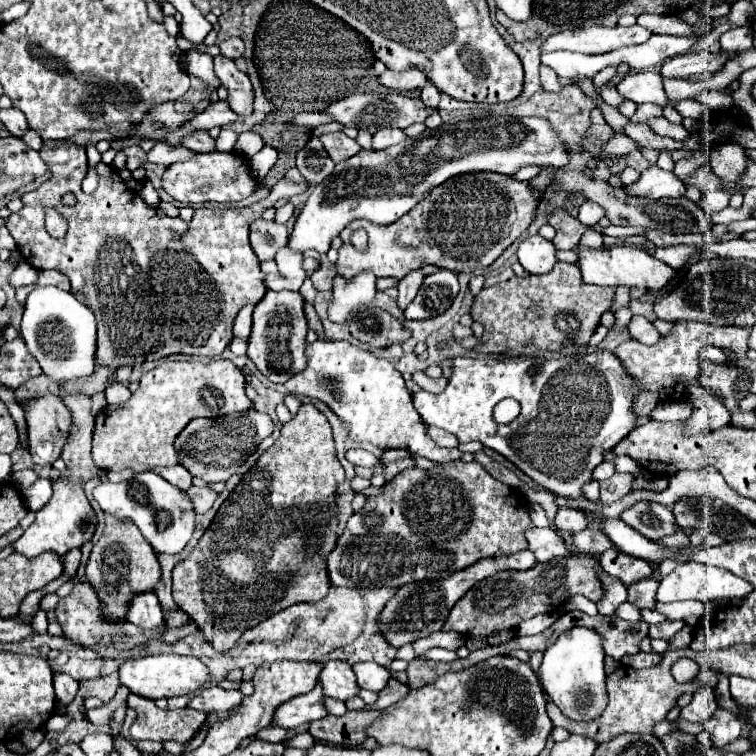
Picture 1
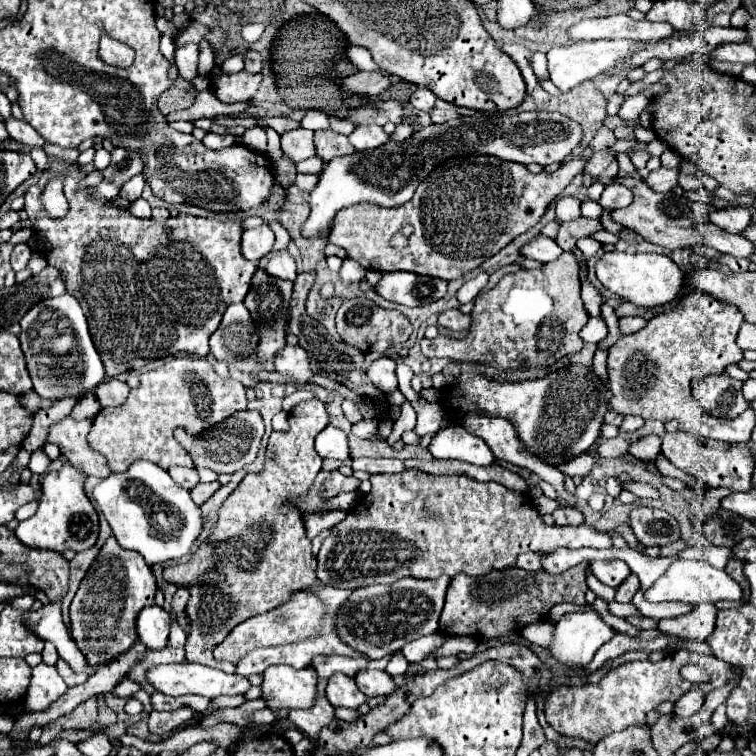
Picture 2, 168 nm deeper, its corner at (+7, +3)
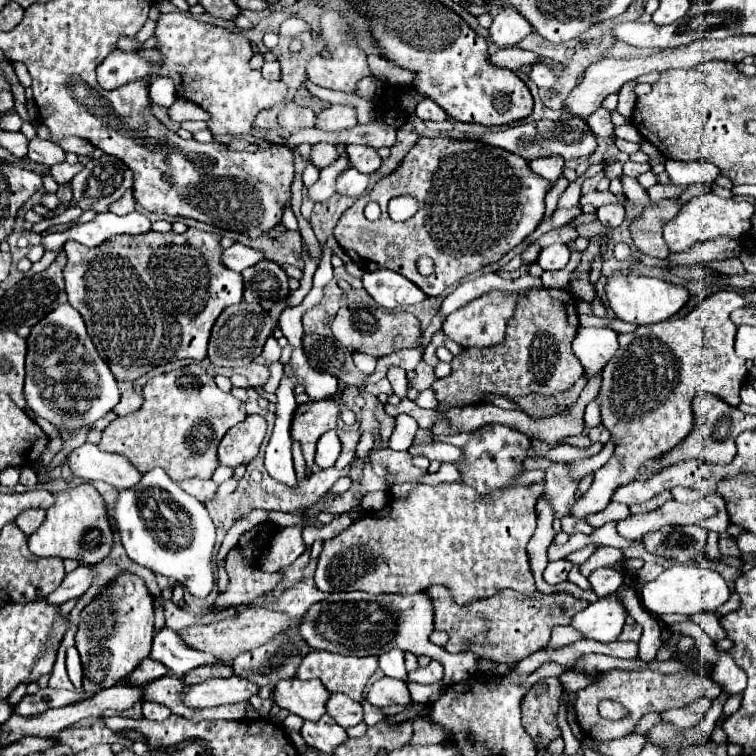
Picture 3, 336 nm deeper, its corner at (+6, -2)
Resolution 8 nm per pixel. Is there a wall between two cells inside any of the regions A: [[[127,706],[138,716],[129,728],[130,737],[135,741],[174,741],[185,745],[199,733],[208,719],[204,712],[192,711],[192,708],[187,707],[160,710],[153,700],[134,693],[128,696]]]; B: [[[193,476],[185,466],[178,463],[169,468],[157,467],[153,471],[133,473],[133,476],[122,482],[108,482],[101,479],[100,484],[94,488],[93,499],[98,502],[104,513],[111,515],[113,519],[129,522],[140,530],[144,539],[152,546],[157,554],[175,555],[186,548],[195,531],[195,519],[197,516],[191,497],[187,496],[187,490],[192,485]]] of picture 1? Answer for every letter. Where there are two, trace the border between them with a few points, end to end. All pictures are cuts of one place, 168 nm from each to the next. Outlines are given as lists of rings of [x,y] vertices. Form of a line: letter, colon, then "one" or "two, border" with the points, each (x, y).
A: one
B: two, border (153, 471), (170, 482), (186, 491)

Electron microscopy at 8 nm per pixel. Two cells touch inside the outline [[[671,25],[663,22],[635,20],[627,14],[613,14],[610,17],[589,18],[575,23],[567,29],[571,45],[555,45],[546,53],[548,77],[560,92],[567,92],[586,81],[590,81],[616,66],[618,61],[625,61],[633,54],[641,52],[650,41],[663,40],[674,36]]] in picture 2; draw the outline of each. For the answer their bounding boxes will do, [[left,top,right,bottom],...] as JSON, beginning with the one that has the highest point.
[[567,14,674,43],[546,40,646,92]]

